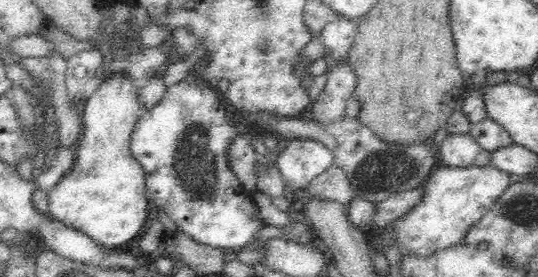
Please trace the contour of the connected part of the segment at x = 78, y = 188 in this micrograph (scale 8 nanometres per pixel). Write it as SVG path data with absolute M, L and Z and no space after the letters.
M105 78L84 104L82 131L74 163L49 190L47 214L85 232L99 246L123 246L141 238L149 216L143 165L131 153L131 134L146 111L138 101L138 86L130 78Z

